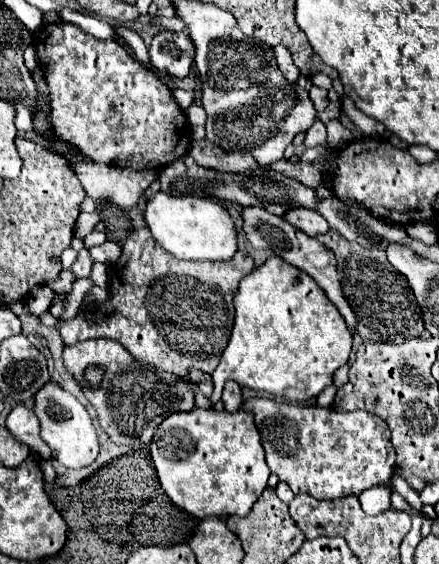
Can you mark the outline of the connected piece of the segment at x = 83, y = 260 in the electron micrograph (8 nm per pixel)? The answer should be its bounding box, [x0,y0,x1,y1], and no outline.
[69,250,93,280]

